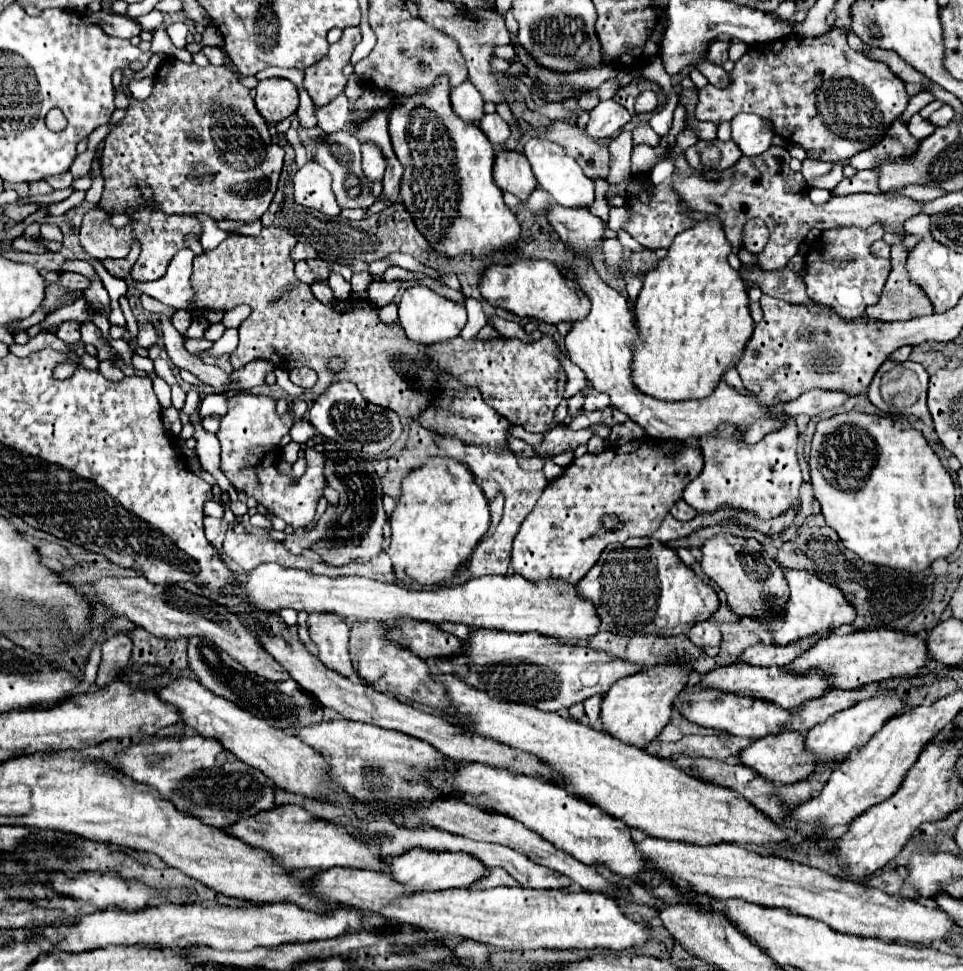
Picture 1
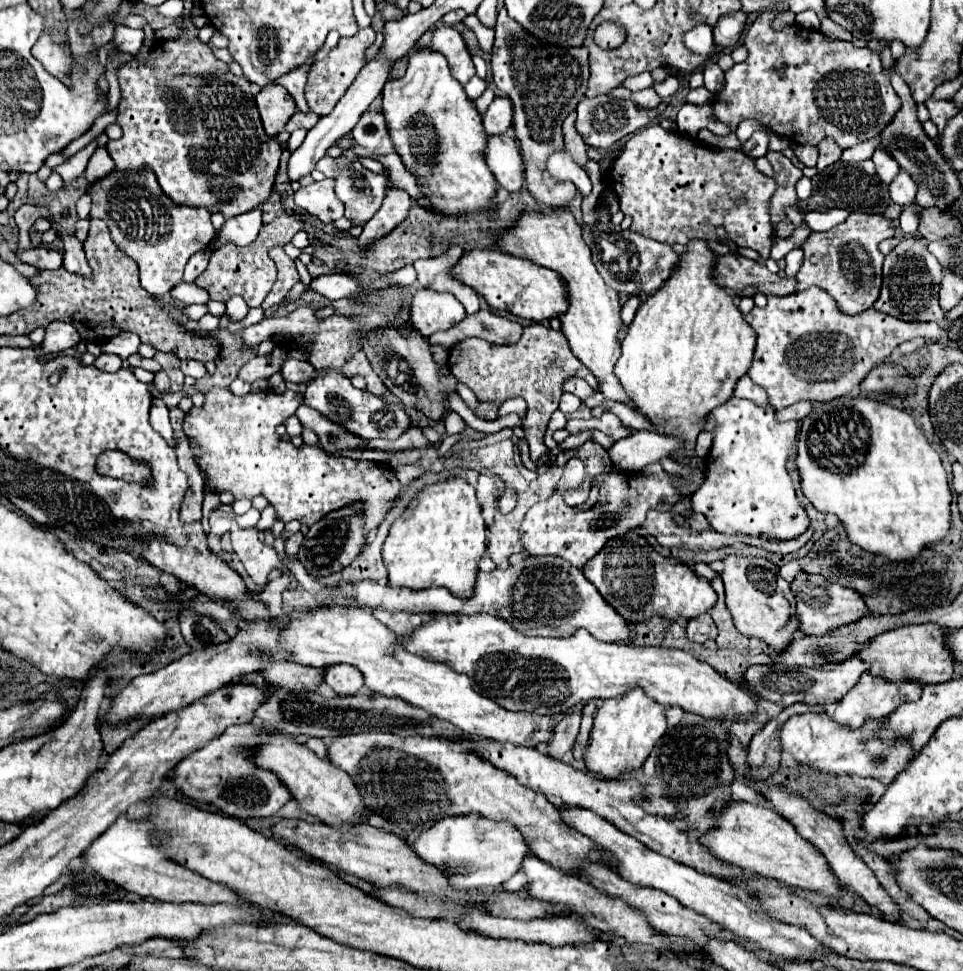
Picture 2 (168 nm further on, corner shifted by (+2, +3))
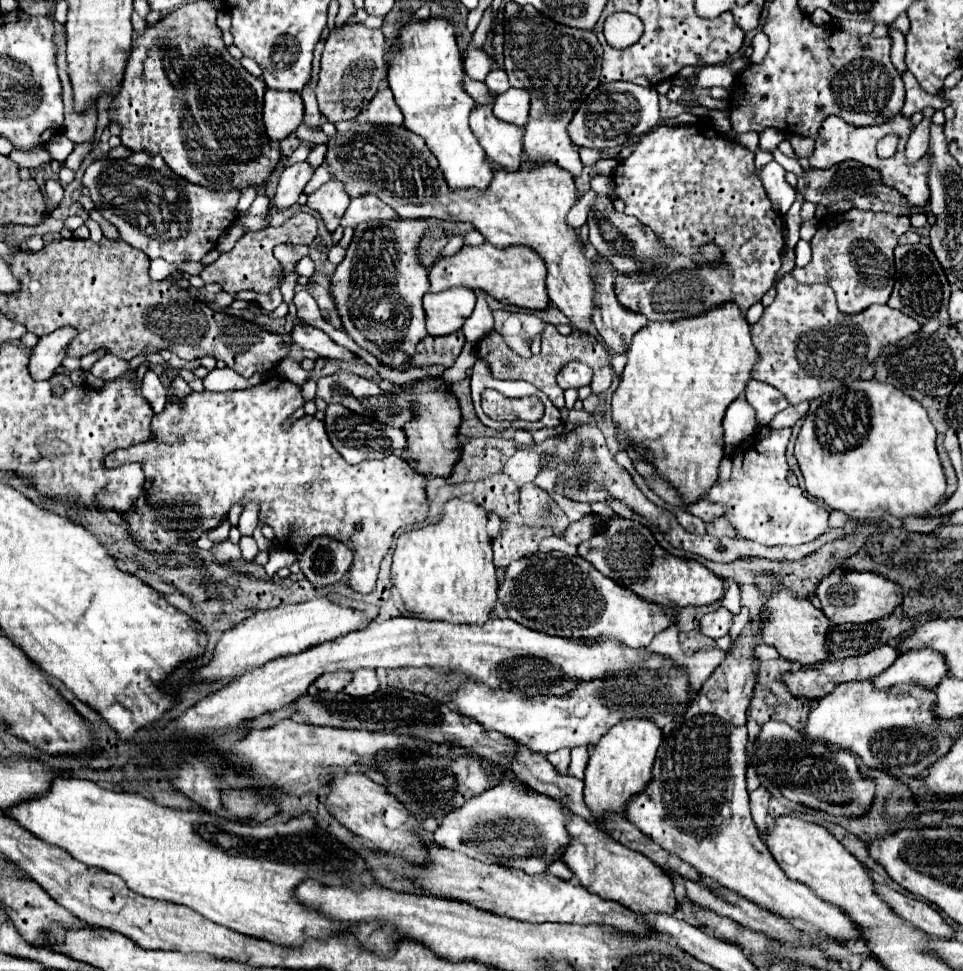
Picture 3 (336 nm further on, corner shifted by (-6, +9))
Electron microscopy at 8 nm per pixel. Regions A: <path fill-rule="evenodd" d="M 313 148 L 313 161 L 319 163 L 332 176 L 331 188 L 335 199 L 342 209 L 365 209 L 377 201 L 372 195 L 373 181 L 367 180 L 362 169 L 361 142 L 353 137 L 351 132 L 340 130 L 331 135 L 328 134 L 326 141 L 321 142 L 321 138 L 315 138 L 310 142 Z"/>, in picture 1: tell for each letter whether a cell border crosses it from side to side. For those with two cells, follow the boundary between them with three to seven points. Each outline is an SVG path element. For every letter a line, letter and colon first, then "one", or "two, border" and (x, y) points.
A: one

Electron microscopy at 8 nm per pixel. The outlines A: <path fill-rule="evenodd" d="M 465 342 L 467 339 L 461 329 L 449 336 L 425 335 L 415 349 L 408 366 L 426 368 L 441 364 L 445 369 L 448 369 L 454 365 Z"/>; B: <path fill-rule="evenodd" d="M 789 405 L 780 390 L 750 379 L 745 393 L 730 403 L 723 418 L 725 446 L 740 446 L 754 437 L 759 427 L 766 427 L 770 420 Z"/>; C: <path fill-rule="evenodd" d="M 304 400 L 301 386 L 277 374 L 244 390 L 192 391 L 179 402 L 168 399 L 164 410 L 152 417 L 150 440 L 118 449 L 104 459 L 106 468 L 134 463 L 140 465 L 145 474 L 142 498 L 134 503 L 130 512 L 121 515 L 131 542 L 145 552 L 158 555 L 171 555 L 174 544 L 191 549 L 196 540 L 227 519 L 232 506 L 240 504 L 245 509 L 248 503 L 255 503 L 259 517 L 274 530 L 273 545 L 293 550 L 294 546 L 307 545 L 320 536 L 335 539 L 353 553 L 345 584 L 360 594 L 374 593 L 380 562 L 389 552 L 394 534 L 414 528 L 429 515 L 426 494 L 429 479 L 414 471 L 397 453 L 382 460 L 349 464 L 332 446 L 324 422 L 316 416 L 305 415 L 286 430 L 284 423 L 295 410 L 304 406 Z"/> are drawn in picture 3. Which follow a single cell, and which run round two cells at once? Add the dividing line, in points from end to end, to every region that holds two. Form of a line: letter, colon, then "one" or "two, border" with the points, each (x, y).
A: one
B: two, border (744, 394), (745, 399), (755, 412), (756, 421), (759, 426)
C: one

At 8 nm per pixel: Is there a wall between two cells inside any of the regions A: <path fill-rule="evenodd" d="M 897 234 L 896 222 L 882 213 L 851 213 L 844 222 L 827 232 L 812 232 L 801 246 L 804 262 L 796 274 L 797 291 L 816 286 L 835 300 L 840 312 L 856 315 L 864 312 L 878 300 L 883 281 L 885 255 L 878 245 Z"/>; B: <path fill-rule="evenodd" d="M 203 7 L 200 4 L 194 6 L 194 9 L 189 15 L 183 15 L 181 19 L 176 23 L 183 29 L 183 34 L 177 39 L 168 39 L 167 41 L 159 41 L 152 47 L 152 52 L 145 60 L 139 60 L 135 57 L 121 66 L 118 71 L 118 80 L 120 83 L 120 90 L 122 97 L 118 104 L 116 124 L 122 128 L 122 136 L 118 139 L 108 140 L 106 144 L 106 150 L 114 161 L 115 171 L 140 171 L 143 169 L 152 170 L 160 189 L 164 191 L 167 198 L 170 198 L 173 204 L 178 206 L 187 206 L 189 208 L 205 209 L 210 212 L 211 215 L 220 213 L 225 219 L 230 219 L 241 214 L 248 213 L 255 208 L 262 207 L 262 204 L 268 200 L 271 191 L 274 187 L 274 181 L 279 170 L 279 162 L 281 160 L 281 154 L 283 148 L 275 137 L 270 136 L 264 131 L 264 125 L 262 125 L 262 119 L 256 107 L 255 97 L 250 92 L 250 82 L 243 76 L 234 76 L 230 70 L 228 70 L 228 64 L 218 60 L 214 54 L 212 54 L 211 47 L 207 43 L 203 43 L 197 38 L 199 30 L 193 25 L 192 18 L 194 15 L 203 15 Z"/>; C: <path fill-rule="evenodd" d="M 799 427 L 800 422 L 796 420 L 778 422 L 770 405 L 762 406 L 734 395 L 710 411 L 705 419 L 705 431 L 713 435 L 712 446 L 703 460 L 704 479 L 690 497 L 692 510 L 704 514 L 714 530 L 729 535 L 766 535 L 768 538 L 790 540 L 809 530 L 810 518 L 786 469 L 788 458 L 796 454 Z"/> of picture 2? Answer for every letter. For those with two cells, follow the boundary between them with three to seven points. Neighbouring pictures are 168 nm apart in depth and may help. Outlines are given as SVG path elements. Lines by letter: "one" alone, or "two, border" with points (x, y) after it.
A: one
B: one
C: one

